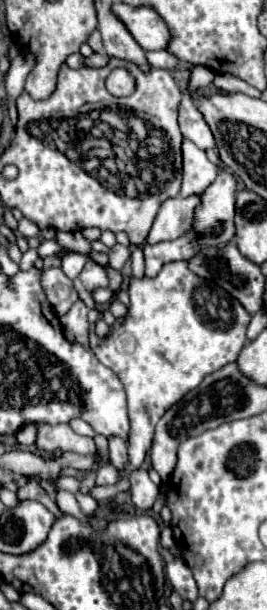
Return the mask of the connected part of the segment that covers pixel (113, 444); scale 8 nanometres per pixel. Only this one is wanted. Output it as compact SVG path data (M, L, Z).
M108 438L108 450L110 450L110 462L116 468L122 468L126 464L126 442L122 438Z

